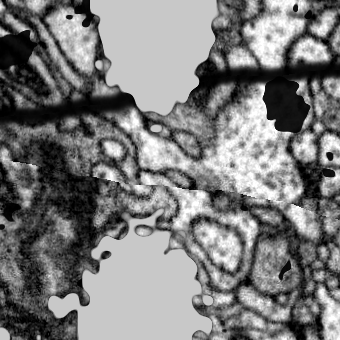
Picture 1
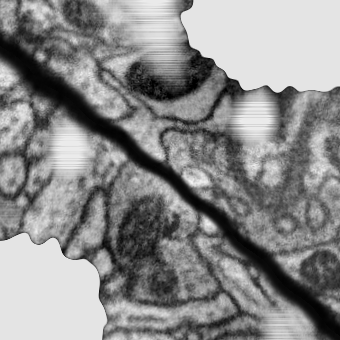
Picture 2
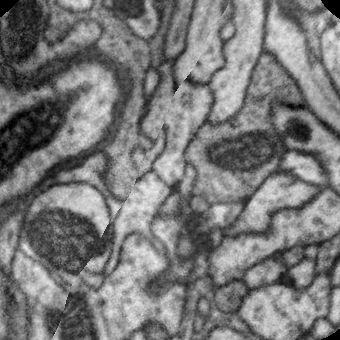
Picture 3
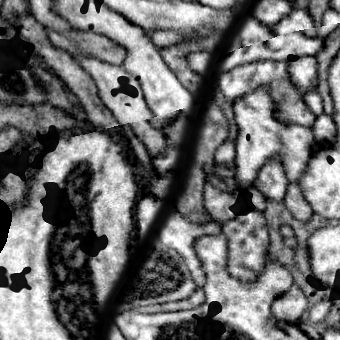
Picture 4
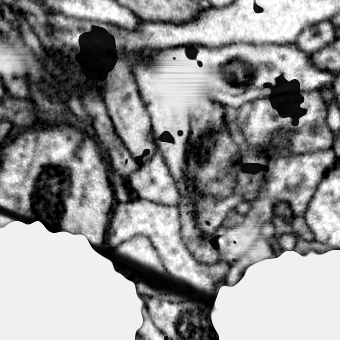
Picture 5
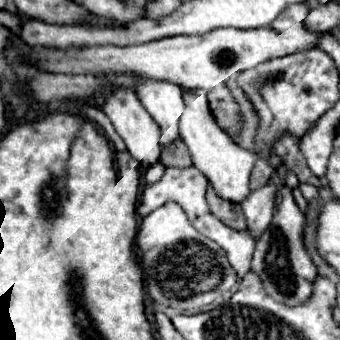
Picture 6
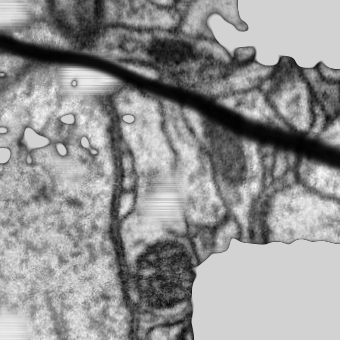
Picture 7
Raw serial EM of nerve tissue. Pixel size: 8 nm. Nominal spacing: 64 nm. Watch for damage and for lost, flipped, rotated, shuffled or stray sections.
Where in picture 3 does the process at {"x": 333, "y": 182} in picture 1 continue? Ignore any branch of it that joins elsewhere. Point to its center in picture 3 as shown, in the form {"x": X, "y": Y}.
{"x": 280, "y": 315}

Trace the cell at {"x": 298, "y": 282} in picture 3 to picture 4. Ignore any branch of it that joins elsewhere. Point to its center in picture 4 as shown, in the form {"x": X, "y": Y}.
{"x": 324, "y": 131}

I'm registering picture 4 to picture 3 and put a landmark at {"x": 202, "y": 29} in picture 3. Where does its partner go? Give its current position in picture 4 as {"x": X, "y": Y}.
{"x": 86, "y": 52}

